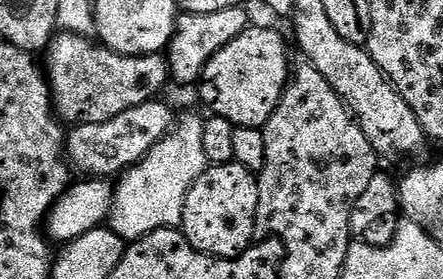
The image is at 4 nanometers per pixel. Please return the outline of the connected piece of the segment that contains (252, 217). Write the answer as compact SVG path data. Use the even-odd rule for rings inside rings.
M215 165L199 175L187 195L180 228L193 249L208 257L238 257L254 244L257 233L259 187L257 177L242 165Z

